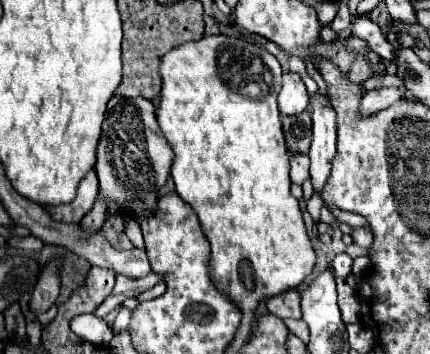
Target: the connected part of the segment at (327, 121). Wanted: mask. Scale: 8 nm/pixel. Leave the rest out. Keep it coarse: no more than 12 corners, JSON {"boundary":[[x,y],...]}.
{"boundary":[[310,99],[310,179],[322,193],[336,153],[336,113]]}

